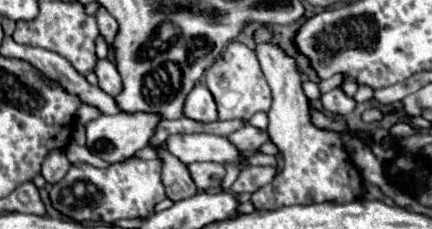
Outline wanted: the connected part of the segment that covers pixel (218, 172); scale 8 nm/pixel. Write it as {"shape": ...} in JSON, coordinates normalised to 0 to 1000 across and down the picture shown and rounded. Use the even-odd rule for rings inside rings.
{"shape":[[[442,712],[438,721],[442,782],[451,790],[456,825],[484,825],[484,817],[507,817],[516,773],[521,773],[521,729],[512,712]]]}

